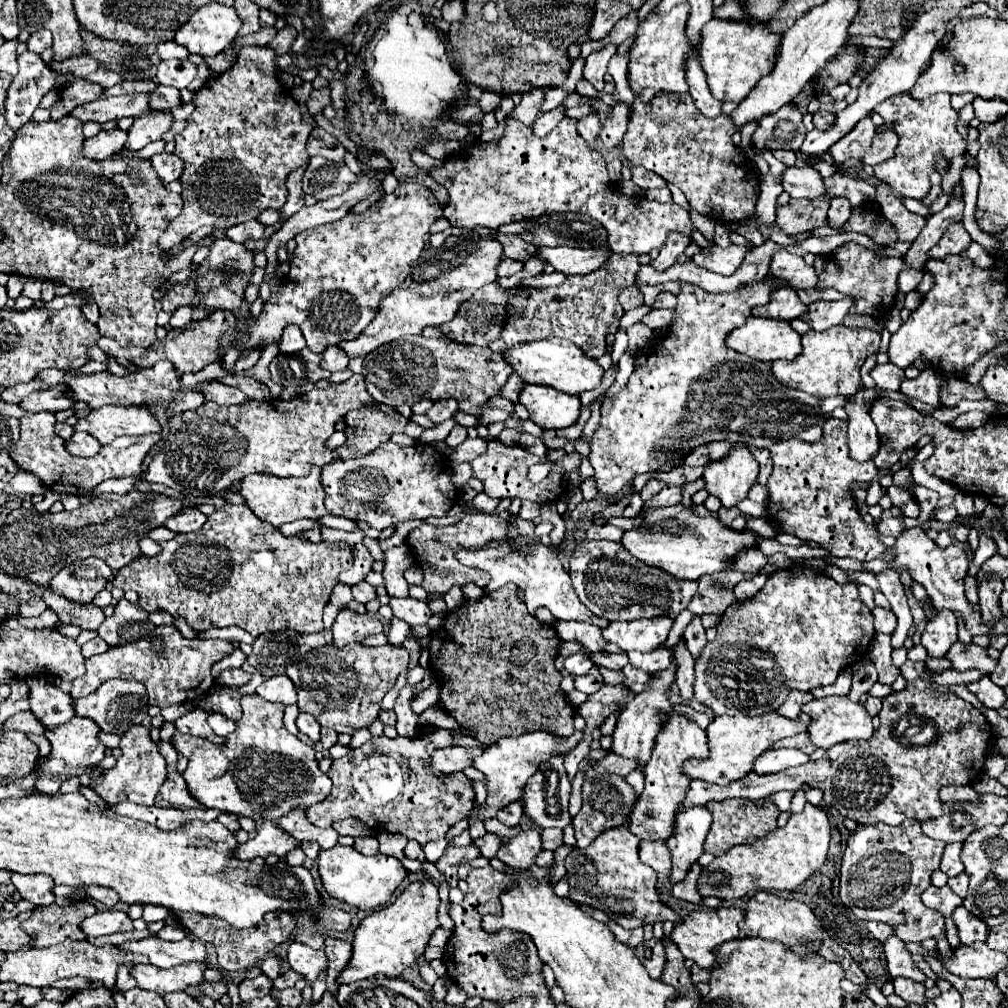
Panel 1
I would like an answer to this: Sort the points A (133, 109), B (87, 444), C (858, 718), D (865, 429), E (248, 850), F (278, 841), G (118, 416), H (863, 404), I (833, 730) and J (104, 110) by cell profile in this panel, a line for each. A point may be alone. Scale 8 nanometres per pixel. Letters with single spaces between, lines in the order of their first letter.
A J
B
C I
D H
E F
G

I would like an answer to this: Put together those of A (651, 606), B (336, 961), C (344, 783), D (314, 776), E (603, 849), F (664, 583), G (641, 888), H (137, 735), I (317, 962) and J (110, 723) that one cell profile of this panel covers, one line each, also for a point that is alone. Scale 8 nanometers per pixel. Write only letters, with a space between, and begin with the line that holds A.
A F
B
C
D
E G
H
I
J

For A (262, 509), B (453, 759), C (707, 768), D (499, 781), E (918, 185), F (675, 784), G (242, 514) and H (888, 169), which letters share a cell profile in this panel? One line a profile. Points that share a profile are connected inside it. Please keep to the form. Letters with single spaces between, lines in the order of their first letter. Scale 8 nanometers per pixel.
A
B
C
D
E H
F
G

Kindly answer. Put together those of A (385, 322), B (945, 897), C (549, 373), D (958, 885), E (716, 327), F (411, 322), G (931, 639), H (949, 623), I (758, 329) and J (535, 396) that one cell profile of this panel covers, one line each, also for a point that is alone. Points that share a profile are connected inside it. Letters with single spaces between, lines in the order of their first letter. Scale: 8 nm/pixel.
A F
B
C
D
E
G H
I
J

